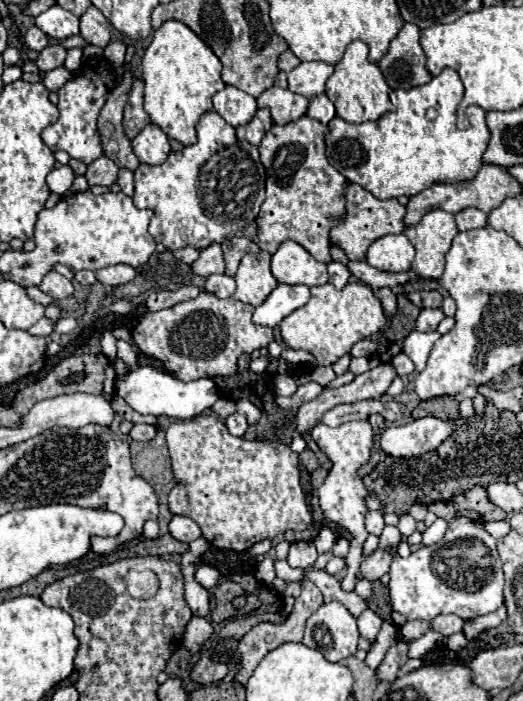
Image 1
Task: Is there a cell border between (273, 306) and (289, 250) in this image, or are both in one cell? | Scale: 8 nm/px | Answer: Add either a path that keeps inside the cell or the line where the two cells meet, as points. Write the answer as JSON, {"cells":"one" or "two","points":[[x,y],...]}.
{"cells":"two","points":[[279,283],[287,283],[288,285],[302,284],[307,285],[310,288]]}

